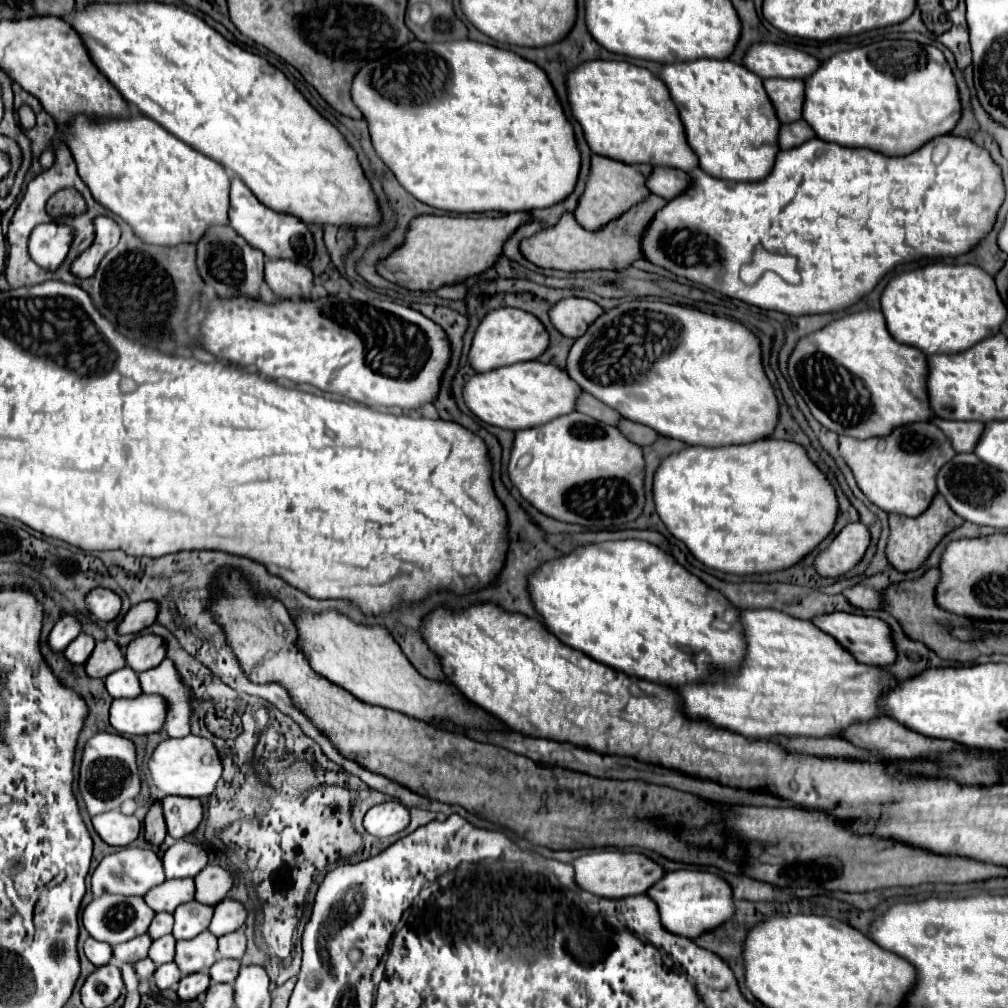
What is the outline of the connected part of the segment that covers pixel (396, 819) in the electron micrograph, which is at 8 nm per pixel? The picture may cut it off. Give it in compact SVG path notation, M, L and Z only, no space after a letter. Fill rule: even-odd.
M388 800L368 810L368 814L364 816L364 830L372 836L384 838L402 832L408 826L408 822L408 808L402 806L398 800Z

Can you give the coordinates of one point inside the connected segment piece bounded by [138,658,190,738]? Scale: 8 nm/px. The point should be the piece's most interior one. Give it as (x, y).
(164, 680)

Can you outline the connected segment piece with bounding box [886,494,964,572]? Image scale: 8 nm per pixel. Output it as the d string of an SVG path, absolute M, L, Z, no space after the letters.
M936 494L928 510L924 510L920 516L908 518L902 514L888 514L888 522L890 522L890 536L886 546L886 558L896 570L908 572L908 570L916 570L926 560L930 550L940 542L940 538L952 528L960 526L964 520L952 512L948 502L940 494Z

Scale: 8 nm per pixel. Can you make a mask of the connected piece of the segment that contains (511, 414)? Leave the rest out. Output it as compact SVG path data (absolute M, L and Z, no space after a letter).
M532 360L474 374L464 384L464 402L482 422L506 430L520 430L572 412L572 400L576 400L576 392L580 392L580 386L574 384L564 370Z

